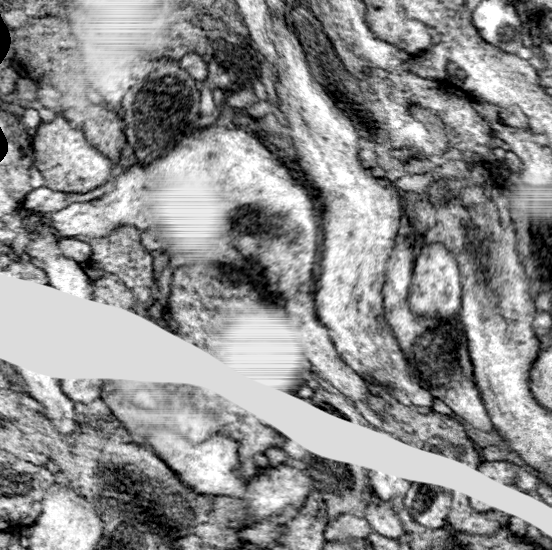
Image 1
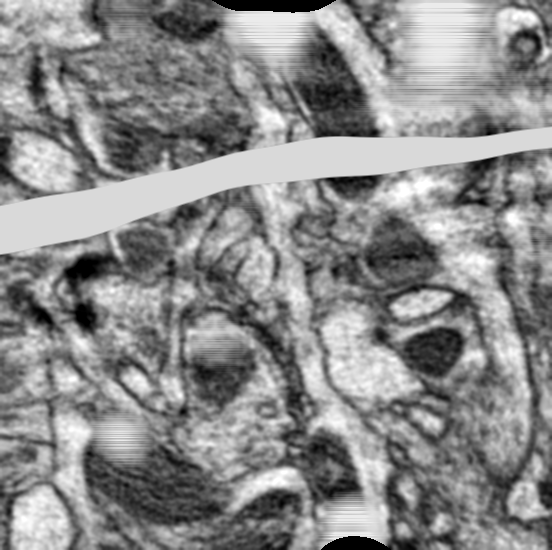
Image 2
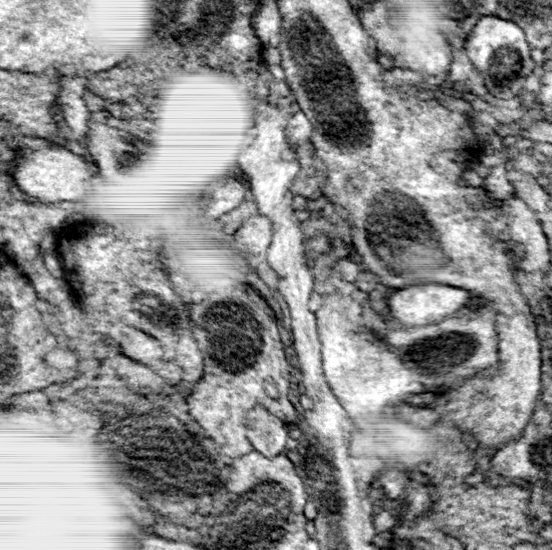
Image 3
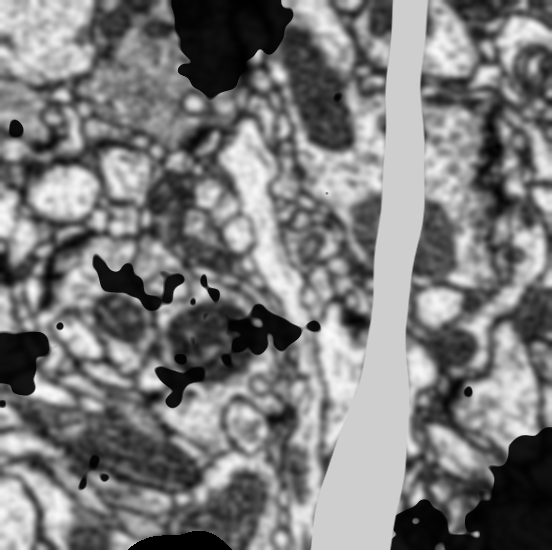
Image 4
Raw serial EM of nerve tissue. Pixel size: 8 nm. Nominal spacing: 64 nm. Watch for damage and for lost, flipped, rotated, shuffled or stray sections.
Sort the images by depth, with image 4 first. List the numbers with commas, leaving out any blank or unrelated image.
4, 3, 2, 1

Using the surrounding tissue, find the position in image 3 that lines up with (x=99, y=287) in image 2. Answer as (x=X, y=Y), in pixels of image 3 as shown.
(x=85, y=249)

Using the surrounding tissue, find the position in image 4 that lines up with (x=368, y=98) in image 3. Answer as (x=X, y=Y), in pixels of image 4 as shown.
(x=356, y=101)

